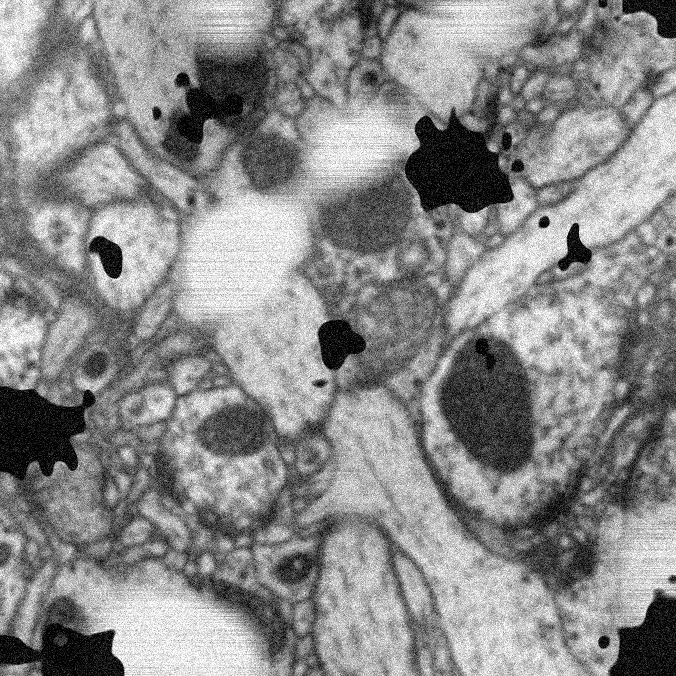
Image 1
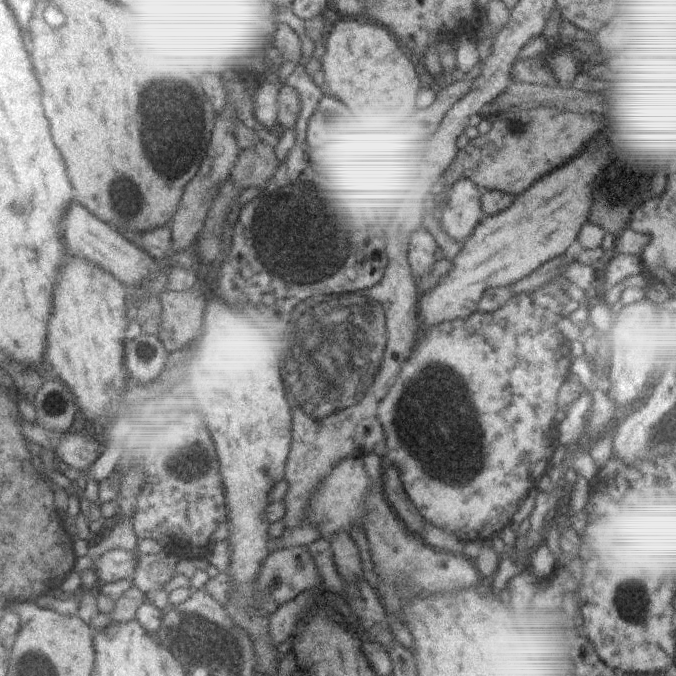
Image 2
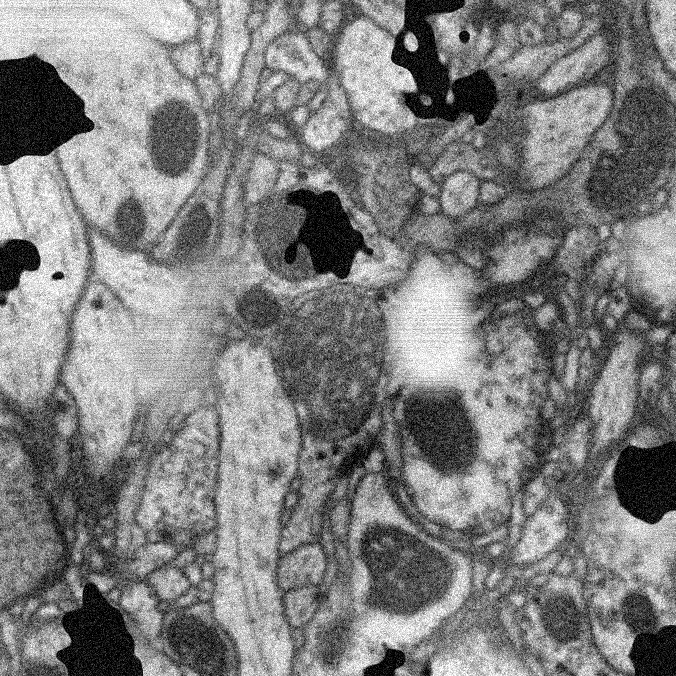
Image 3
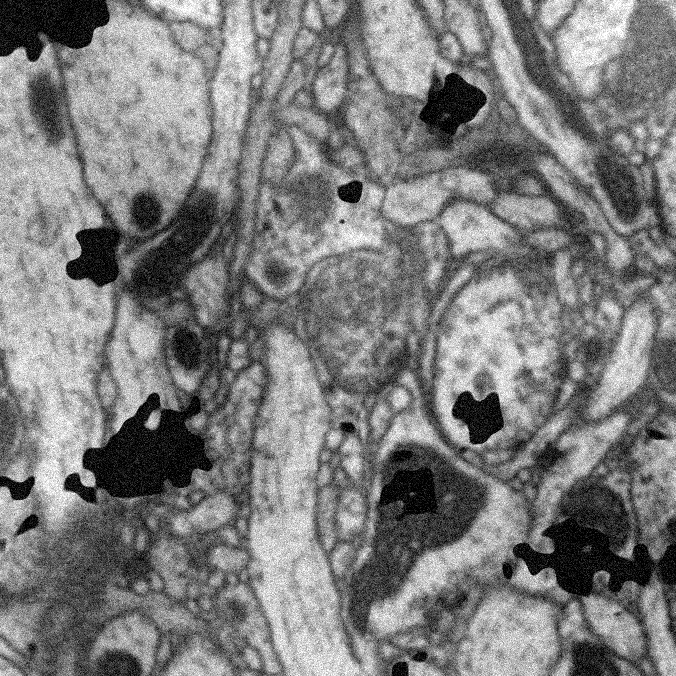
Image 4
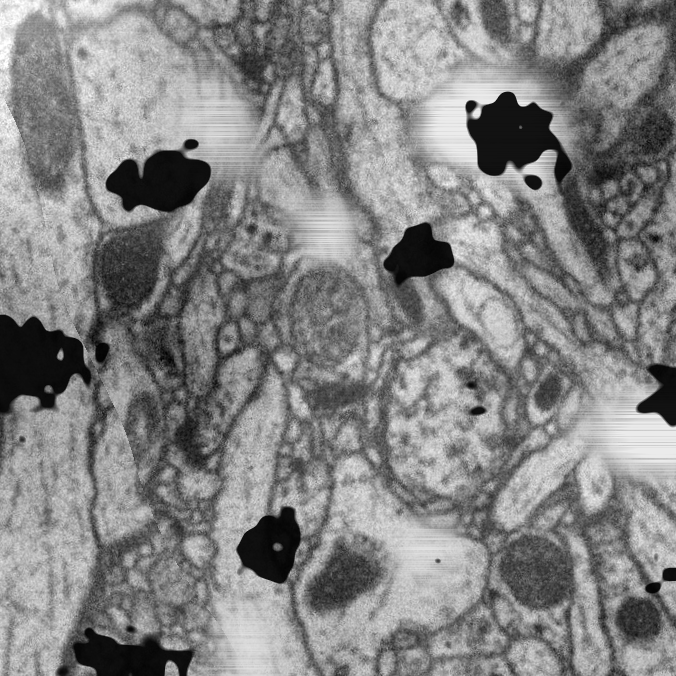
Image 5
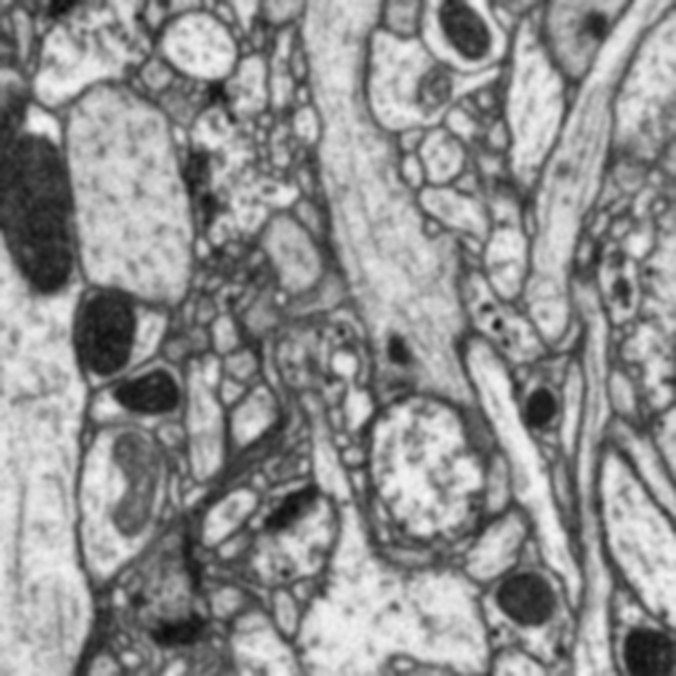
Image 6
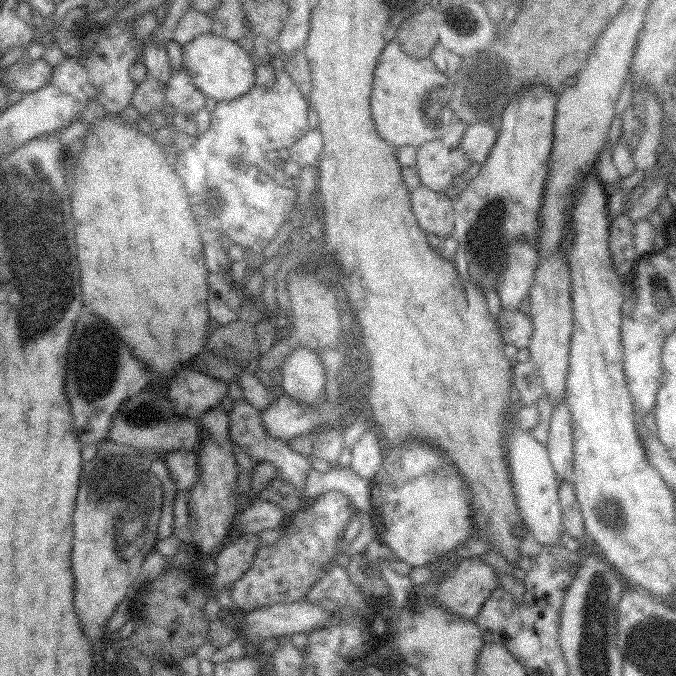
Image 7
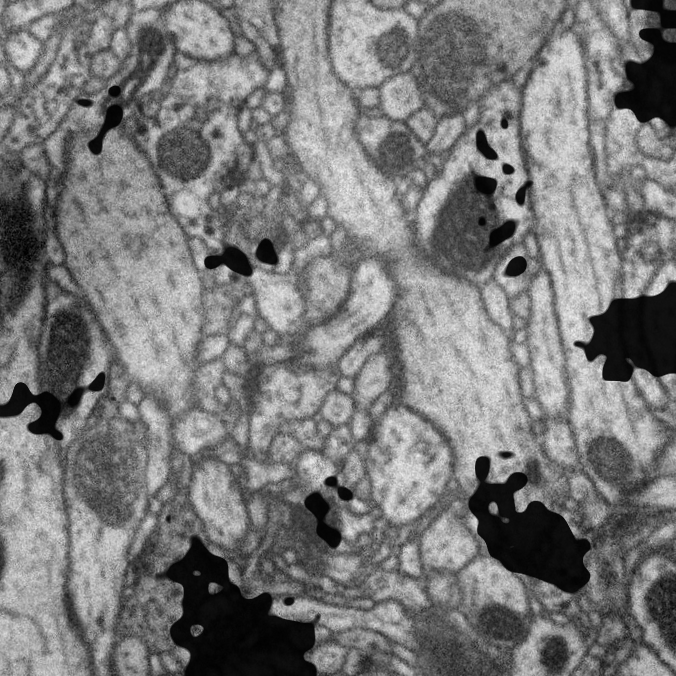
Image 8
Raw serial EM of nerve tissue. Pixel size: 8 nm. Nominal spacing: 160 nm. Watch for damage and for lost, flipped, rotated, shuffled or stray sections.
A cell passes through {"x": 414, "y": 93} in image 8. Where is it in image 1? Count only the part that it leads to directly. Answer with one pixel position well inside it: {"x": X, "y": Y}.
{"x": 520, "y": 199}

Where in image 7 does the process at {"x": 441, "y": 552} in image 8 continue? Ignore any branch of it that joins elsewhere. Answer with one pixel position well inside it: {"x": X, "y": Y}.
{"x": 464, "y": 594}

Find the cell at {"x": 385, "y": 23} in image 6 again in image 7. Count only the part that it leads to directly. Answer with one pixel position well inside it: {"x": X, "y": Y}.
{"x": 418, "y": 36}

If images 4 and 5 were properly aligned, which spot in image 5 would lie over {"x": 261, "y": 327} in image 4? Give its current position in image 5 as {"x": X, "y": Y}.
{"x": 239, "y": 318}

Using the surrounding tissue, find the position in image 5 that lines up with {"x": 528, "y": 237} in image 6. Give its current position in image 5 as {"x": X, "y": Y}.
{"x": 537, "y": 207}

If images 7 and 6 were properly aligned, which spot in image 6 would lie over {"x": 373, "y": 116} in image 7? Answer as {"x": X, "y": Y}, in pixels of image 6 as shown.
{"x": 370, "y": 100}

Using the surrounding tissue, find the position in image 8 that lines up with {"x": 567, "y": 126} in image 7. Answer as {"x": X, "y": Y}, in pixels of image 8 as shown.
{"x": 539, "y": 84}

